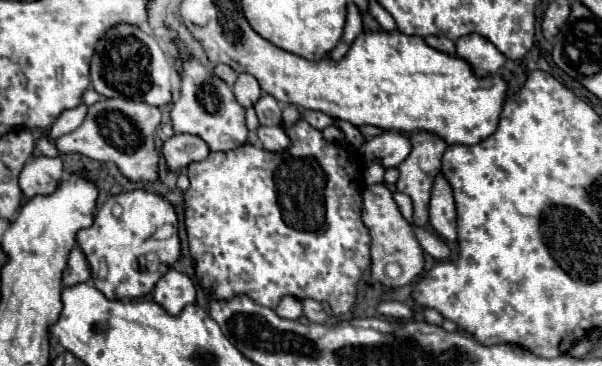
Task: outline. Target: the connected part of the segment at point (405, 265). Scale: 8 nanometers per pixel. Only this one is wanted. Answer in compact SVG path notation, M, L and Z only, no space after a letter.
M382 183L366 187L362 199L362 221L372 239L372 279L380 281L386 287L404 287L414 283L424 269L424 251L416 241L412 227L400 215L390 189Z

